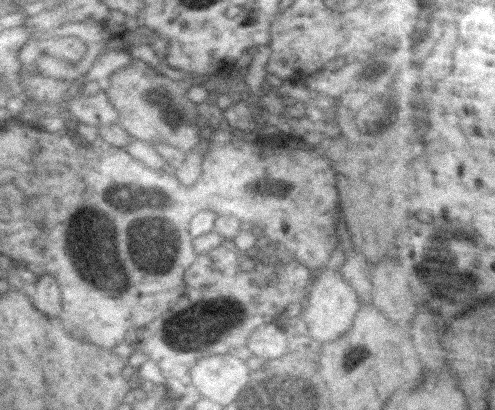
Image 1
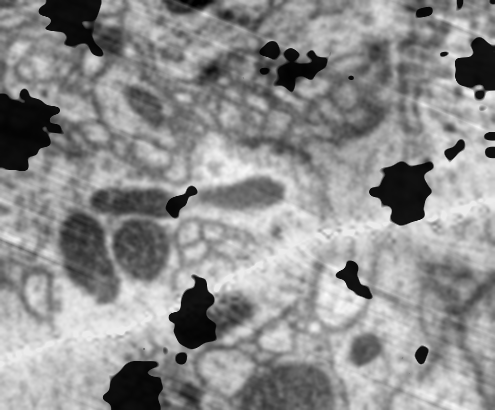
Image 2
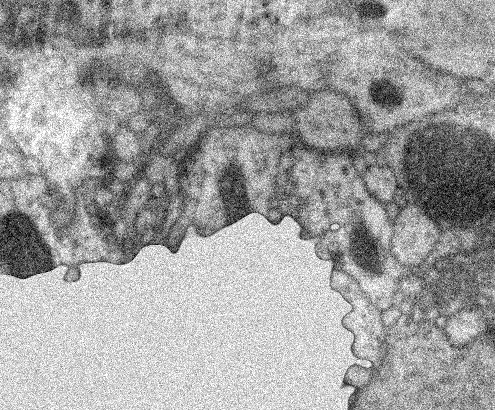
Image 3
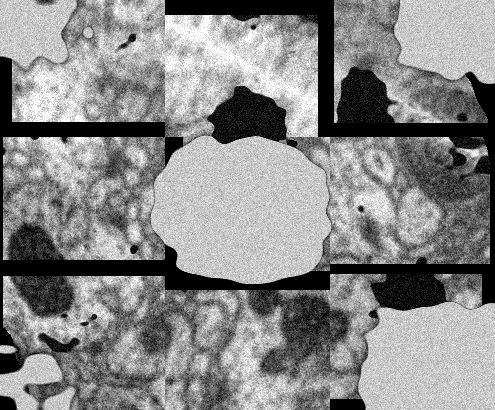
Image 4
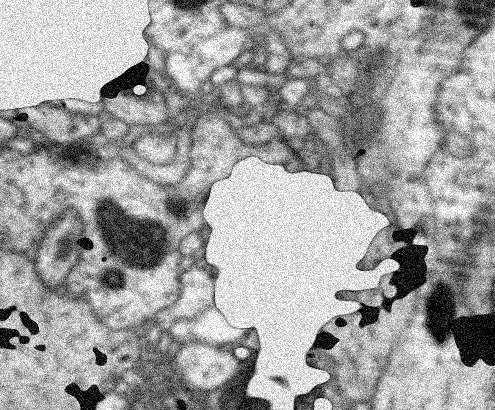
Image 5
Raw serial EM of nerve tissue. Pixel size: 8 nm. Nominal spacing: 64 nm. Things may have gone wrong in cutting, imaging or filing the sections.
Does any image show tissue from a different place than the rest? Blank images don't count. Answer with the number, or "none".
none

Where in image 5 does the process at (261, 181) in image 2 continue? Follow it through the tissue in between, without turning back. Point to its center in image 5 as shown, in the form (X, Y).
(129, 268)

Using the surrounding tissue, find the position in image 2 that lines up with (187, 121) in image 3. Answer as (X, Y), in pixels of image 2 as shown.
(323, 150)

